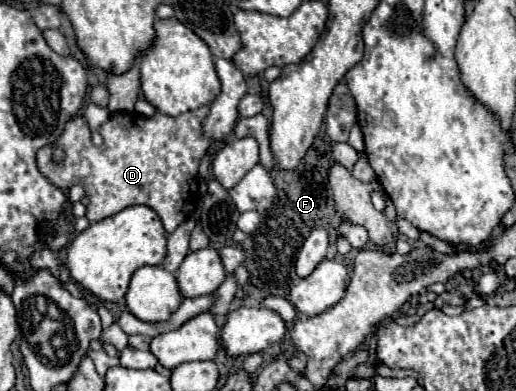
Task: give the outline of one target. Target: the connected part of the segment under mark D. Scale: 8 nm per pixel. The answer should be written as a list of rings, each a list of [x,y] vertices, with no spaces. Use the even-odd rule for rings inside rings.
[[[203,105],[179,117],[169,117],[159,111],[153,117],[143,117],[135,111],[113,113],[99,127],[103,137],[99,147],[91,143],[87,119],[83,115],[75,115],[65,123],[65,129],[55,143],[37,151],[37,167],[61,191],[67,191],[73,185],[83,185],[89,199],[85,217],[91,223],[111,217],[127,205],[147,205],[161,217],[163,229],[173,233],[187,217],[191,217],[199,201],[199,161],[213,145],[213,141],[203,135],[203,119],[207,117],[207,111],[209,107]],[[53,147],[61,147],[65,151],[65,161],[61,165],[51,161]]]

